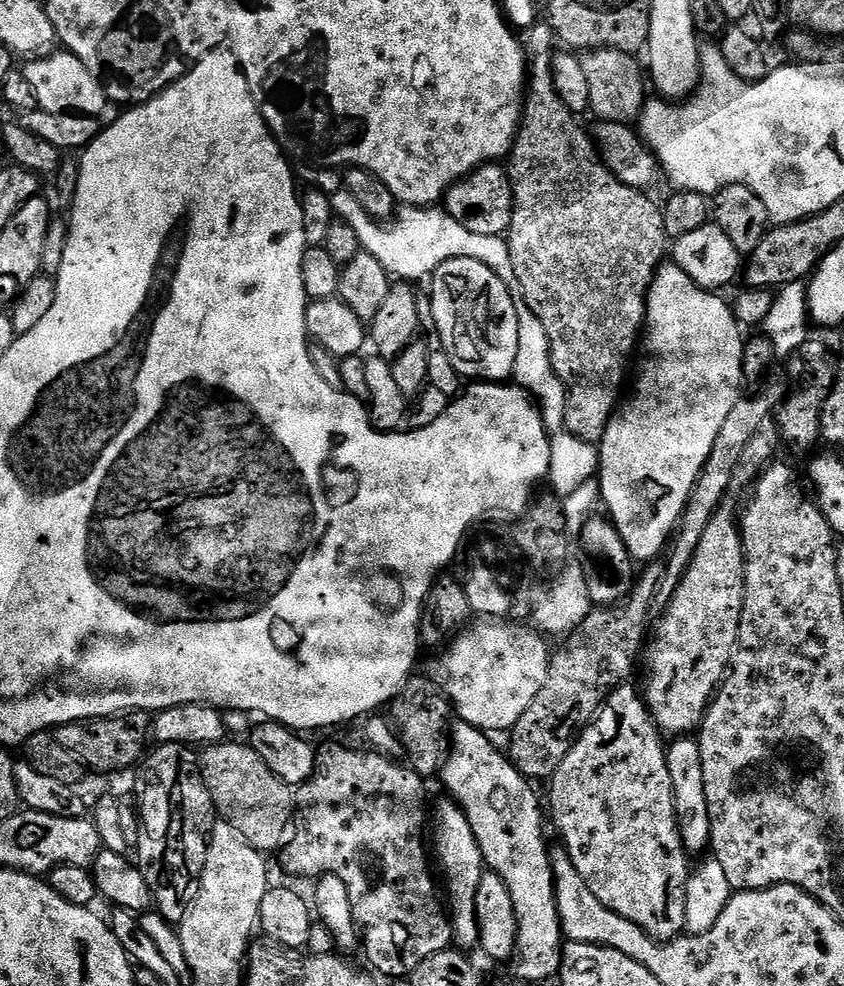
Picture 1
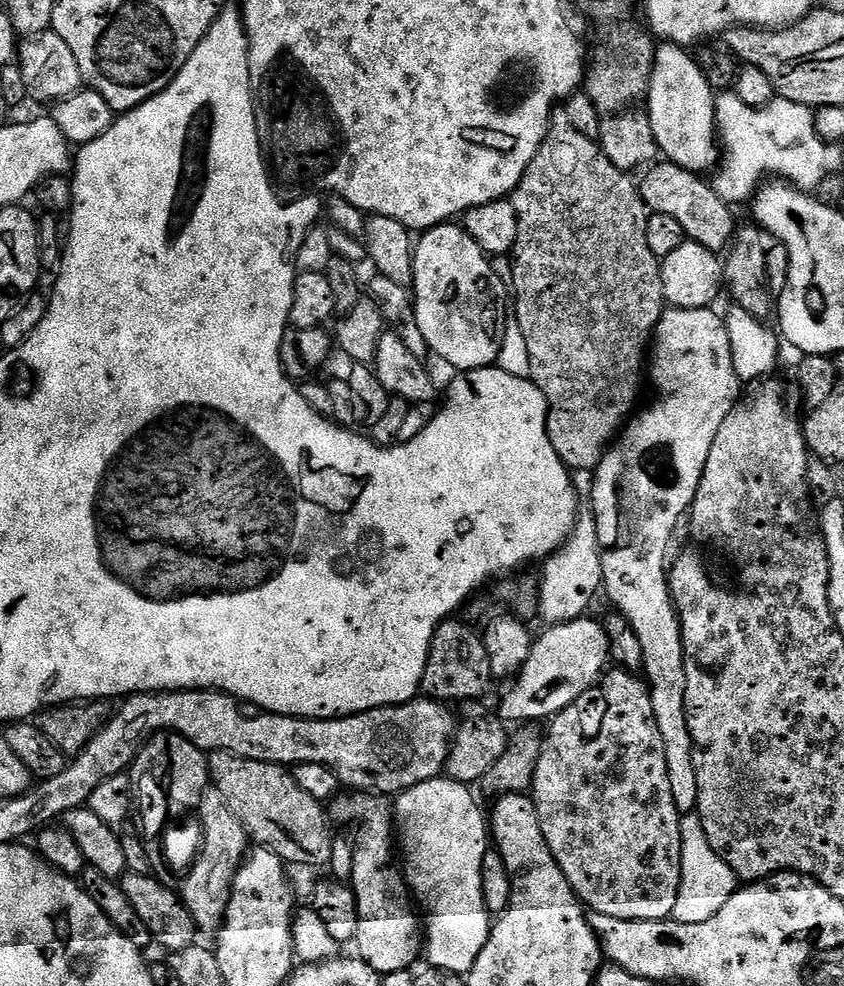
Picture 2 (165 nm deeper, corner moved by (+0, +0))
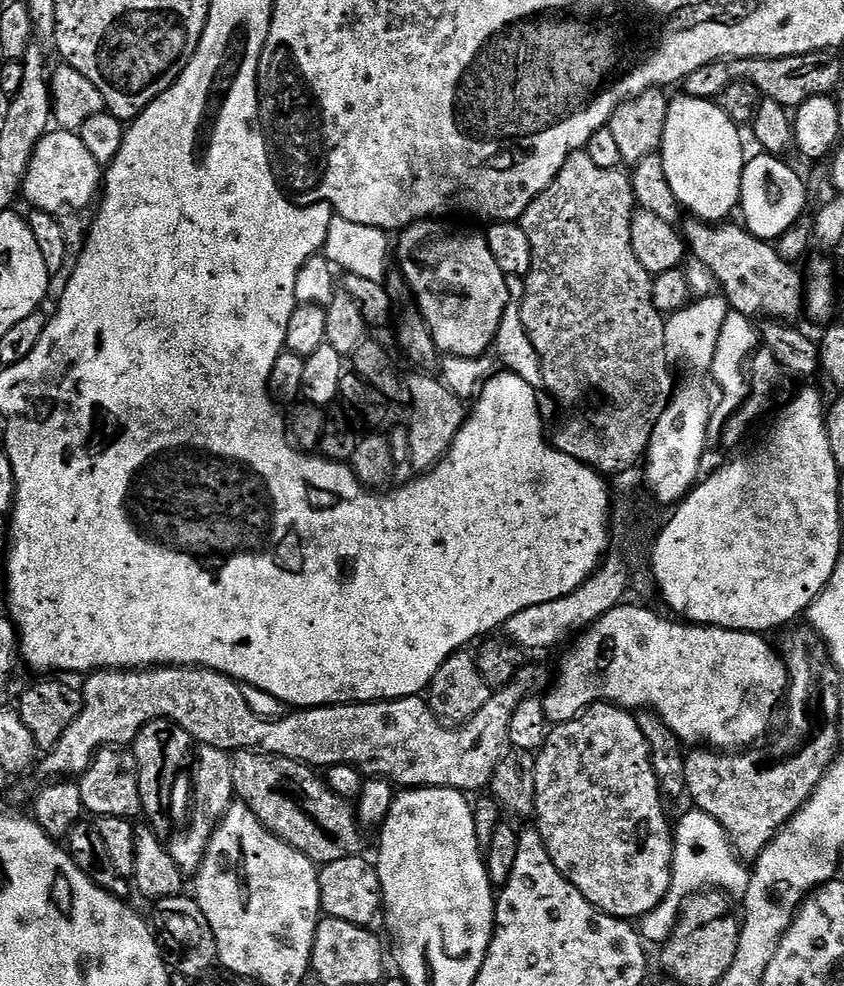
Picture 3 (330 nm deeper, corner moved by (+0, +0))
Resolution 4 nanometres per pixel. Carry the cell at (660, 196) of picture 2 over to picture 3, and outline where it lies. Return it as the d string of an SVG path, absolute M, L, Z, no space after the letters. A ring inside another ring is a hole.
M695 218L683 221L682 235L689 253L696 255L696 260L720 283L719 291L728 299L728 307L733 312L753 318L767 318L792 322L795 316L801 315L806 304L806 280L800 277L797 265L778 258L775 247L767 240L760 240L747 228L733 222L705 222Z

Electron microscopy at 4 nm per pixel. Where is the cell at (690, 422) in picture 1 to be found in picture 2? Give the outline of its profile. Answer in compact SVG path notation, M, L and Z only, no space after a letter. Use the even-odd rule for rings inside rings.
M669 307L662 314L654 333L654 339L650 345L650 372L652 368L652 384L656 387L656 401L641 414L637 415L619 433L618 439L605 452L602 462L594 470L592 481L592 494L590 503L592 513L596 515L596 525L598 526L598 542L600 543L600 557L602 558L602 574L604 575L603 591L608 592L612 599L612 604L617 613L626 618L626 622L638 634L638 642L642 642L642 658L644 659L643 679L648 686L648 693L654 706L654 722L658 722L658 730L662 734L662 746L666 746L666 770L670 774L670 794L674 794L676 808L682 814L692 814L696 812L698 802L698 774L694 774L694 754L692 753L692 739L690 730L686 722L686 670L684 669L684 643L682 642L682 630L680 629L680 615L676 612L676 602L673 600L668 589L668 567L670 555L668 556L668 543L672 540L672 535L676 532L676 527L680 524L680 519L685 519L686 513L692 507L692 499L696 496L696 491L702 478L702 470L706 466L706 458L710 458L710 446L714 446L714 434L718 434L718 426L726 422L726 414L736 405L736 401L742 395L742 382L734 370L734 358L730 350L730 334L725 317L720 316L711 307L707 308L673 308Z

